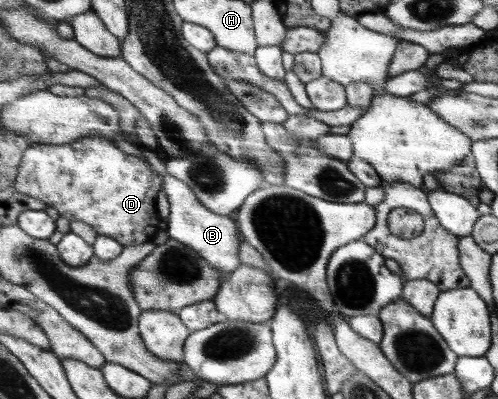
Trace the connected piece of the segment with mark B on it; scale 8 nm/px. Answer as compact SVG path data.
M163 171L162 180L163 190L169 199L170 215L165 225L169 238L189 245L210 264L210 267L216 268L221 276L230 275L241 264L238 257L241 242L239 226L227 215L220 215L205 208L181 179Z

